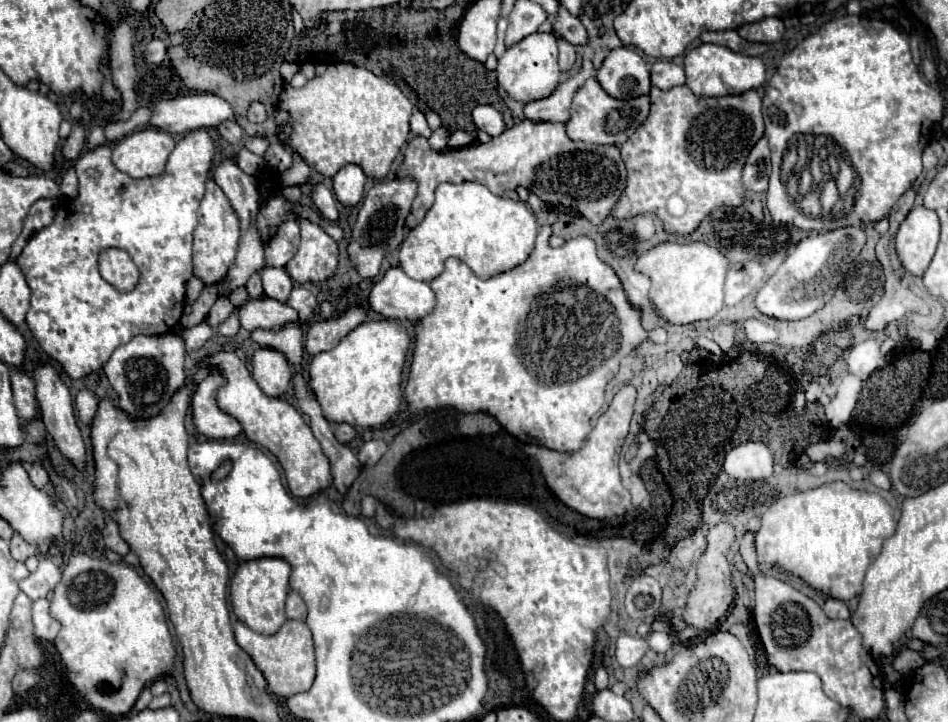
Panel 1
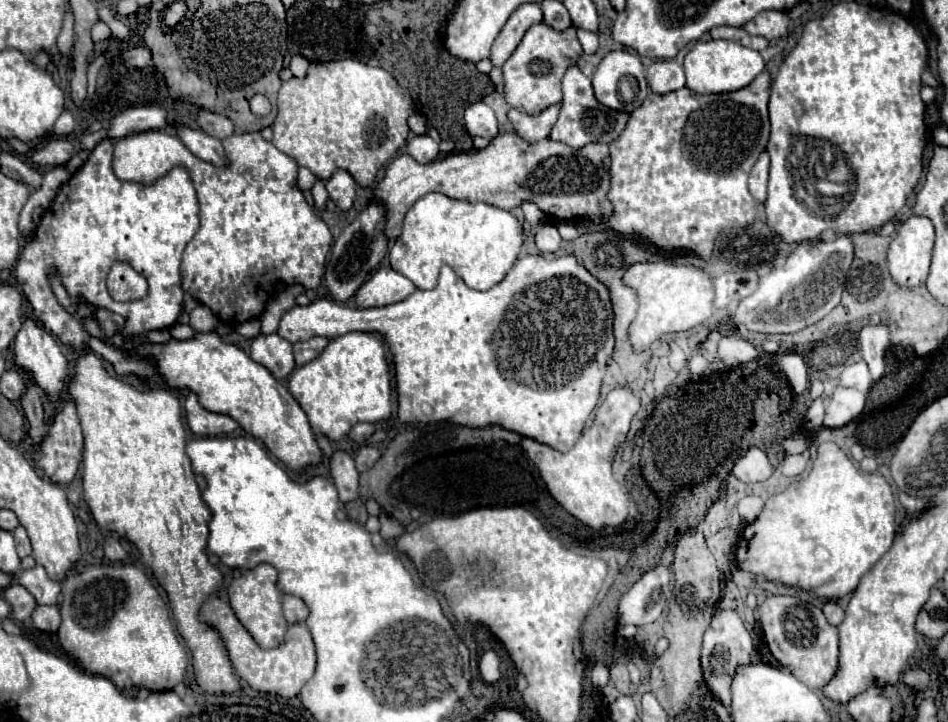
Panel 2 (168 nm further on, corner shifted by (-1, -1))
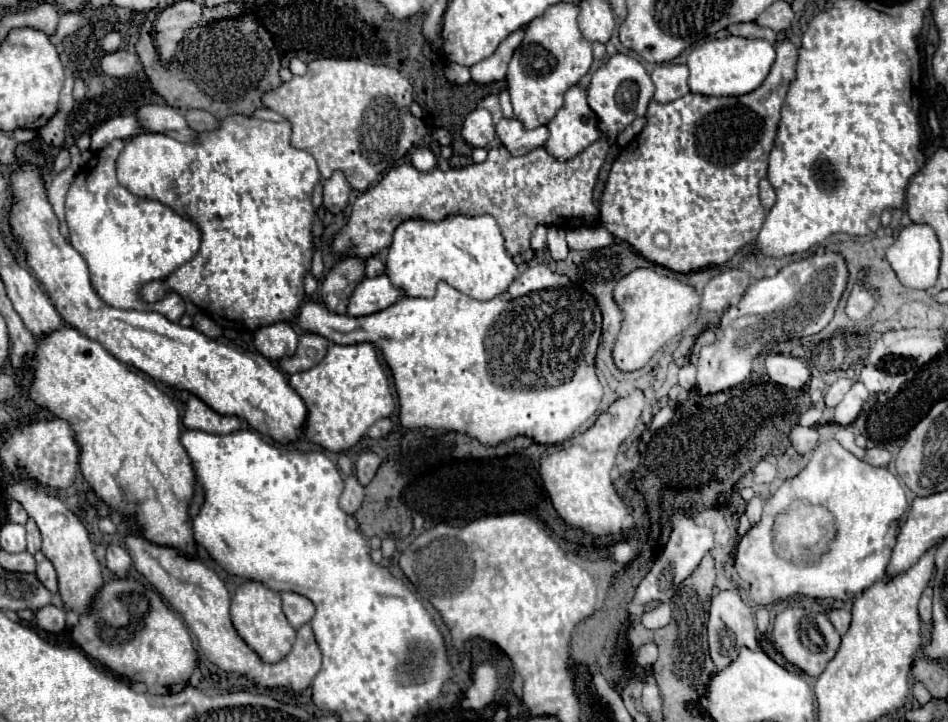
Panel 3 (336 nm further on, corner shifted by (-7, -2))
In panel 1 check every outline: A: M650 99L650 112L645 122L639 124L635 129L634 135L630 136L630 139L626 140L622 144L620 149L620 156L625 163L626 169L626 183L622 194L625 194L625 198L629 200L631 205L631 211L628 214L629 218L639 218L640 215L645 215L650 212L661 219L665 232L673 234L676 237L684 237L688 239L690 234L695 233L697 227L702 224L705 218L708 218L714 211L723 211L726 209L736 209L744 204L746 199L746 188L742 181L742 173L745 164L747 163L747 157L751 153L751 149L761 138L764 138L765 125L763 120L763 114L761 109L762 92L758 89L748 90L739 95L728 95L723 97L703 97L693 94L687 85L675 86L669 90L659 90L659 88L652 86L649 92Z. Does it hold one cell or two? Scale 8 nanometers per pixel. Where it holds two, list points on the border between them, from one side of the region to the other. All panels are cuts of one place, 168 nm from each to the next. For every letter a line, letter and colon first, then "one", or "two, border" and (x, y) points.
A: one

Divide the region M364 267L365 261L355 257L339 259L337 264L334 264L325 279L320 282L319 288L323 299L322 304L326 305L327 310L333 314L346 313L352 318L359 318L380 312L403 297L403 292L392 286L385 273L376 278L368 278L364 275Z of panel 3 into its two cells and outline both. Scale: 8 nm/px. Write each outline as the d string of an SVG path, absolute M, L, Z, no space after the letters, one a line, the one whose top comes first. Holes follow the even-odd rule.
M355 257L339 259L320 282L322 304L333 314L346 313L348 298L365 277L365 261Z
M385 273L376 278L364 277L348 298L346 315L352 318L369 316L392 306L402 297L403 292L392 286Z

